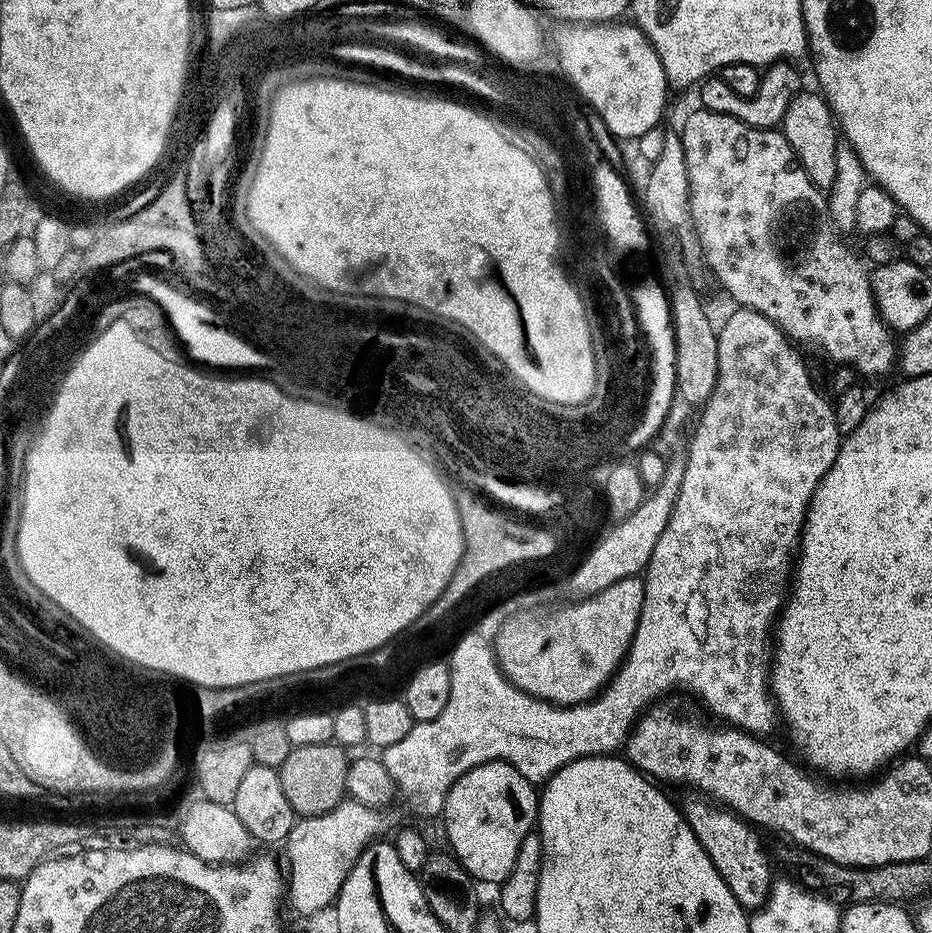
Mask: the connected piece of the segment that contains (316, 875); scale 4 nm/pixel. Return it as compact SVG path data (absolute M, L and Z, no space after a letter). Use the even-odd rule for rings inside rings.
M345 798L329 813L297 819L286 841L286 904L300 916L312 916L331 905L346 882L354 862L384 828L379 811Z

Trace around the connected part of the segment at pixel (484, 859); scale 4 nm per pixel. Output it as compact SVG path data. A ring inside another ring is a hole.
M491 760L485 764L474 766L466 774L459 776L450 786L444 799L444 832L448 835L447 847L453 856L472 877L473 881L499 886L508 877L514 858L518 854L518 846L522 846L522 838L533 831L538 820L537 789L514 770L504 760Z

